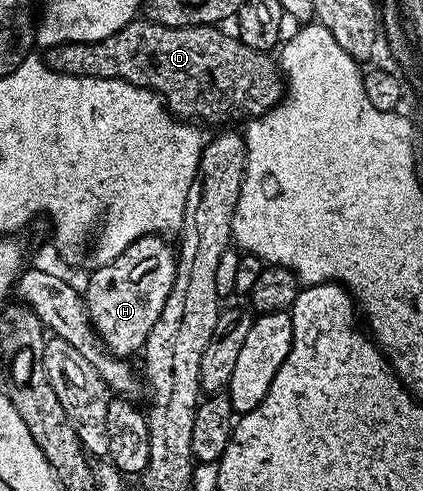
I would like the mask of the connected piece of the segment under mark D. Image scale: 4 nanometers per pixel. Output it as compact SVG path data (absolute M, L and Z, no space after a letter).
M135 17L108 37L91 43L55 43L44 51L44 62L61 75L91 75L94 79L124 79L137 87L148 87L162 96L175 116L186 121L214 119L222 103L239 107L246 117L254 117L263 109L274 107L284 94L284 76L273 54L244 45L233 34L225 35L218 25L209 27L165 27L145 17Z

